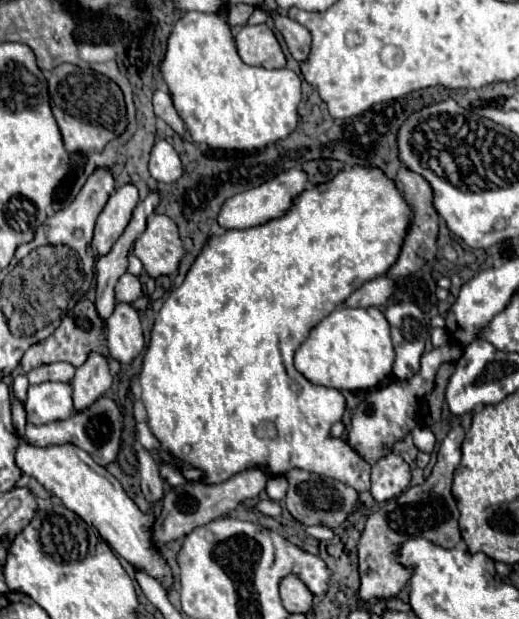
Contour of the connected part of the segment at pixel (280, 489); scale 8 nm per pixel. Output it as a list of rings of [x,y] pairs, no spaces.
[[[284,476],[270,477],[265,491],[268,497],[273,501],[280,501],[285,498],[288,488],[288,482]]]

